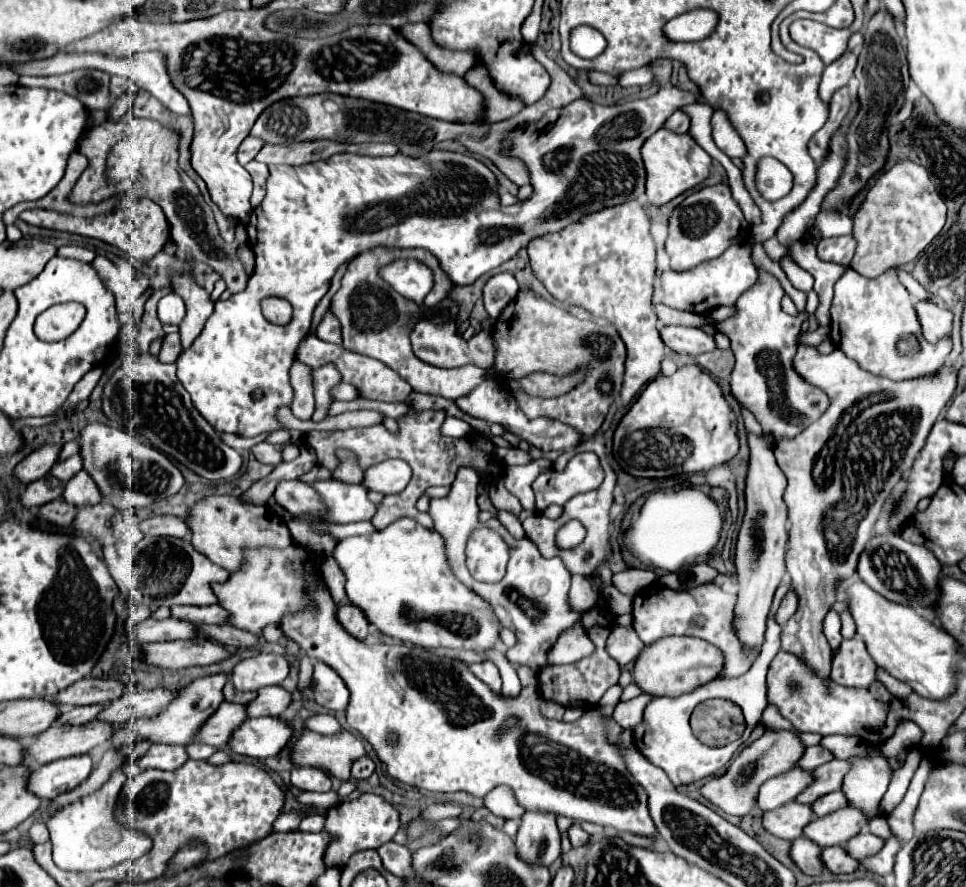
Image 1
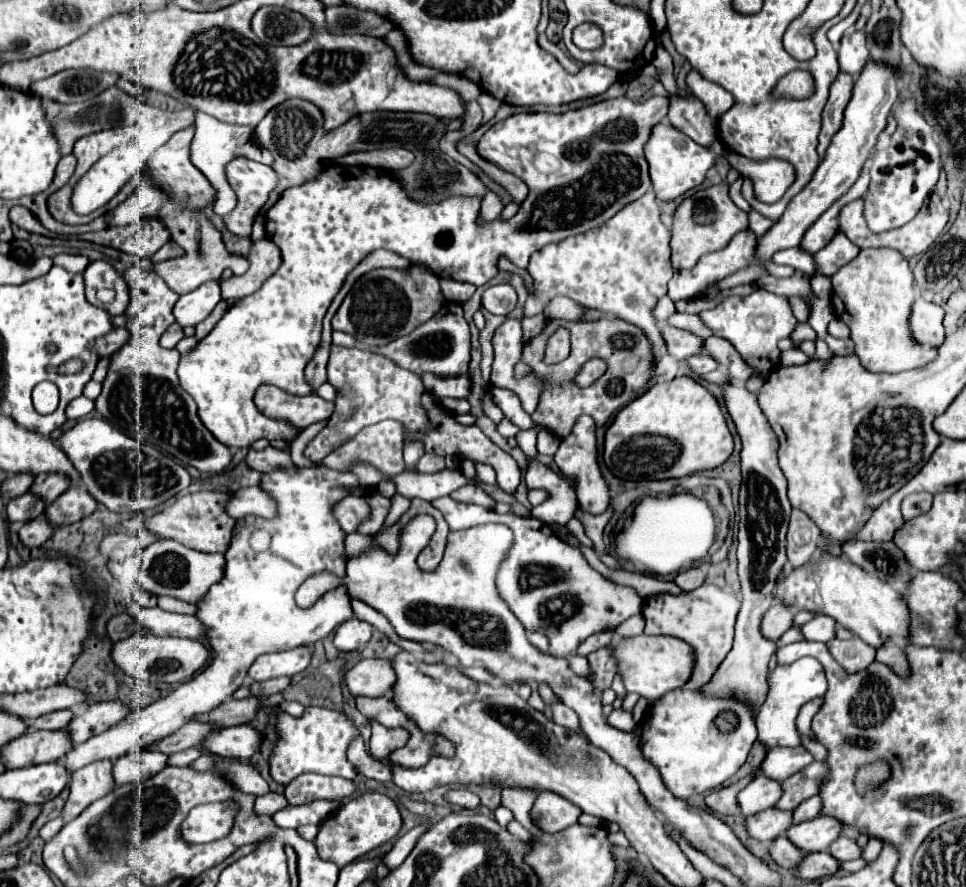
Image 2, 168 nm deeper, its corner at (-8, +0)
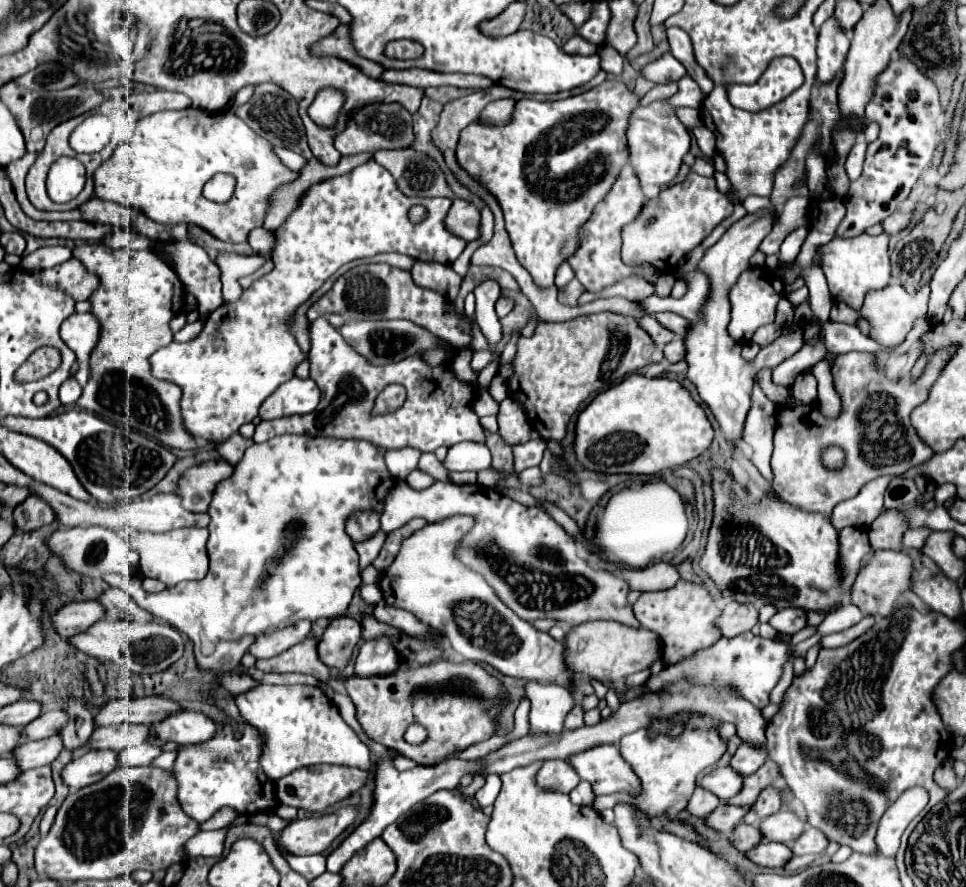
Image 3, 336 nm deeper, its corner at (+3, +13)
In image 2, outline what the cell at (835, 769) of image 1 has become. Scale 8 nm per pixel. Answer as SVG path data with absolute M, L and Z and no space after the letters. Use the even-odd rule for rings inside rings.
M811 762L803 770L791 774L781 782L783 794L777 800L773 808L779 810L793 810L801 800L811 798L819 792L819 782L823 780L823 774L827 774L825 762Z

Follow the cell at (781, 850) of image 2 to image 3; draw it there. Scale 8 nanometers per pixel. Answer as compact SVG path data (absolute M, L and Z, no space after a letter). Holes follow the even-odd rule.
M740 823L740 825L736 825L736 829L734 829L734 833L732 833L732 843L734 843L734 847L738 849L738 851L748 851L748 849L754 849L756 845L760 845L762 841L764 841L764 837L760 837L760 831L758 831L758 827L754 827L754 825L748 825L748 823Z

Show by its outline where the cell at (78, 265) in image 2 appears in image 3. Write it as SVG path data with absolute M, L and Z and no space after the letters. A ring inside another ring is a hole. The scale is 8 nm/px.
M40 247L34 253L22 257L20 267L22 269L34 269L34 265L40 265L42 269L56 267L58 263L64 263L72 257L72 251L68 247Z

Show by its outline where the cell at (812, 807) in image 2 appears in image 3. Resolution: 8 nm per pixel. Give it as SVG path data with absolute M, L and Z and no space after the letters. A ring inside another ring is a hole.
M768 787L760 797L758 801L750 807L748 815L744 817L744 823L750 823L750 825L760 825L760 821L764 821L768 815L776 813L784 803L784 797L780 797L780 789L776 787Z

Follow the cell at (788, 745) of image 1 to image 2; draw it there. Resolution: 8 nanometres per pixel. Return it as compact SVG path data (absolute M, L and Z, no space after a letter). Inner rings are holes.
M747 776L747 778L735 782L735 784L731 784L731 786L727 786L727 788L721 788L721 790L715 790L715 792L707 794L707 796L705 796L707 808L713 810L713 812L717 812L717 814L735 814L735 812L739 810L737 802L735 802L735 794L737 794L747 782L751 782L751 778L753 778L753 776Z

